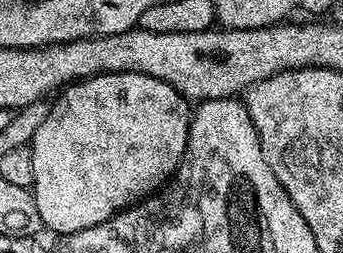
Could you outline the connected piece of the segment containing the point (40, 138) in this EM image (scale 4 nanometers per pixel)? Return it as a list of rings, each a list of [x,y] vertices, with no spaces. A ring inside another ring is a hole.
[[[101,73],[65,86],[54,99],[29,147],[36,207],[43,226],[57,235],[96,227],[96,223],[104,223],[123,209],[146,200],[173,177],[186,154],[191,102],[176,87],[168,87],[168,83],[152,79],[152,75]]]

